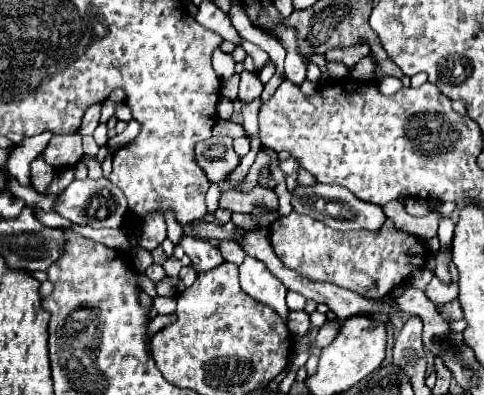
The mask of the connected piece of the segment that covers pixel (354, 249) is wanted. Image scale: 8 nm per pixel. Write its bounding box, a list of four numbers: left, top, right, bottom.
[270,211,426,297]

